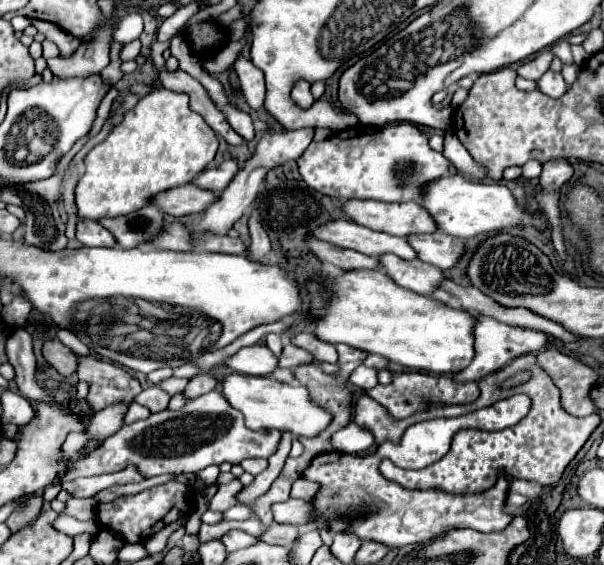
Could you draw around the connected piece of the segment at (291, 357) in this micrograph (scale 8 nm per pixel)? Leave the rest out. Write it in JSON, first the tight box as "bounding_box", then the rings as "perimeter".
{"bounding_box":[279,343,313,369],"perimeter":[[[287,343],[283,347],[283,353],[279,357],[279,367],[287,367],[287,369],[295,369],[299,365],[305,365],[305,363],[313,363],[313,357],[301,349],[301,347],[295,347],[291,343]]]}

